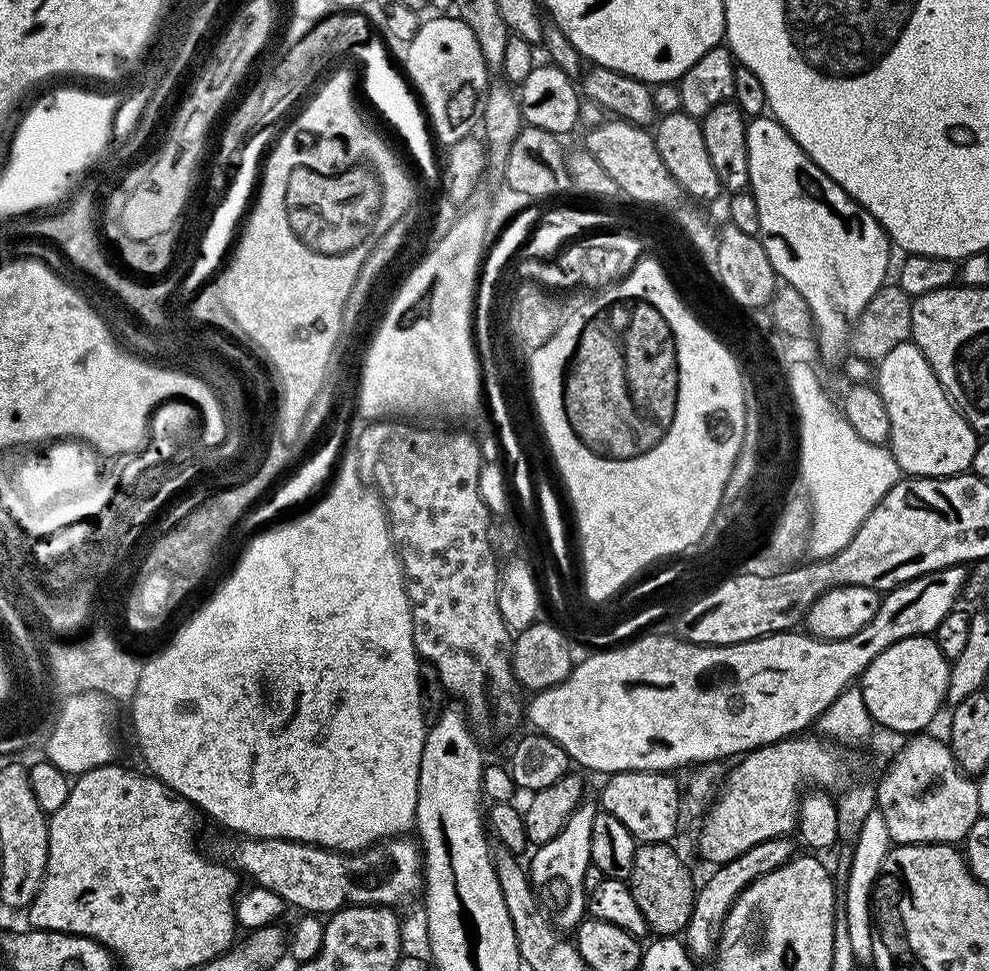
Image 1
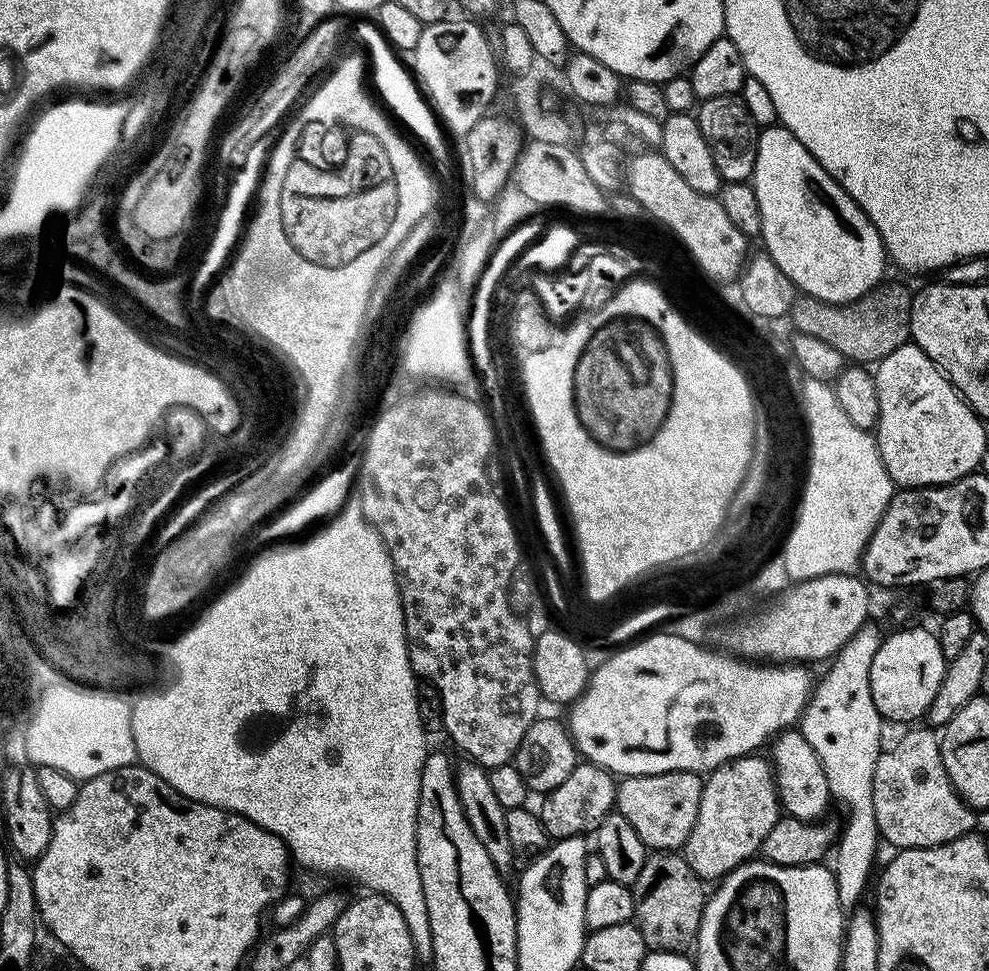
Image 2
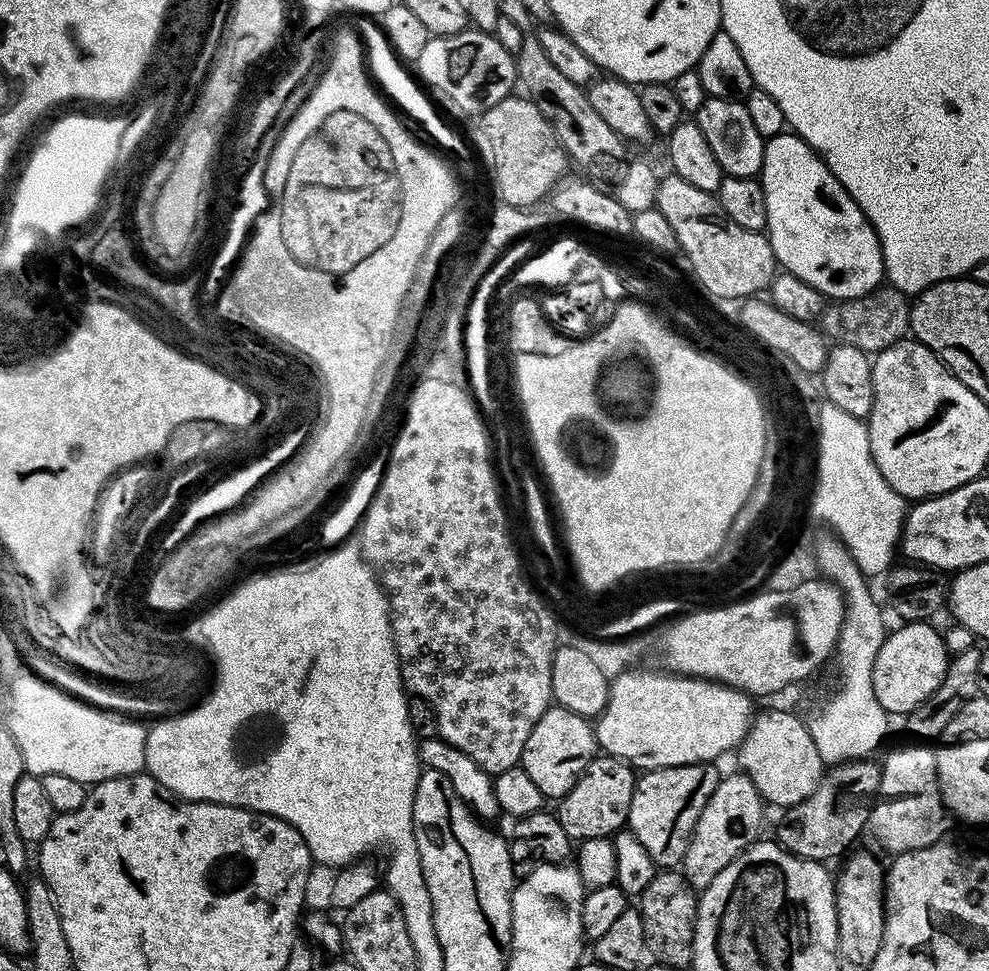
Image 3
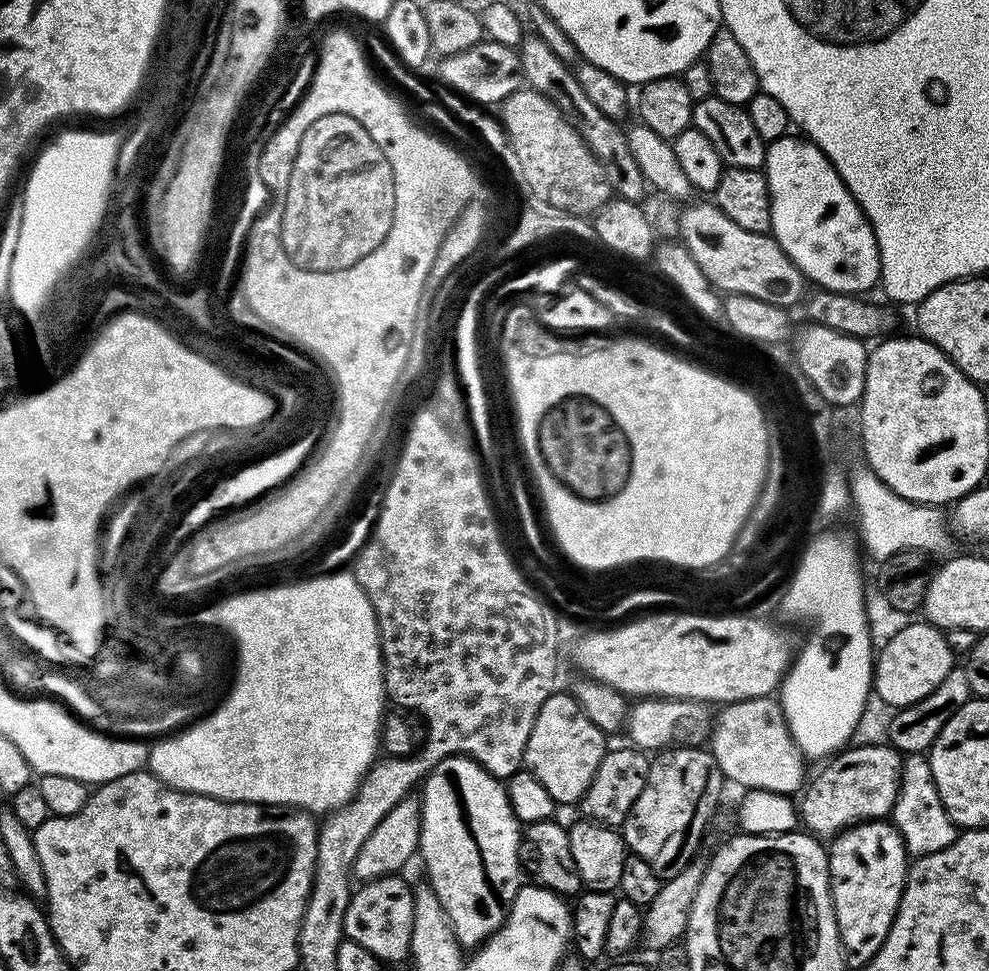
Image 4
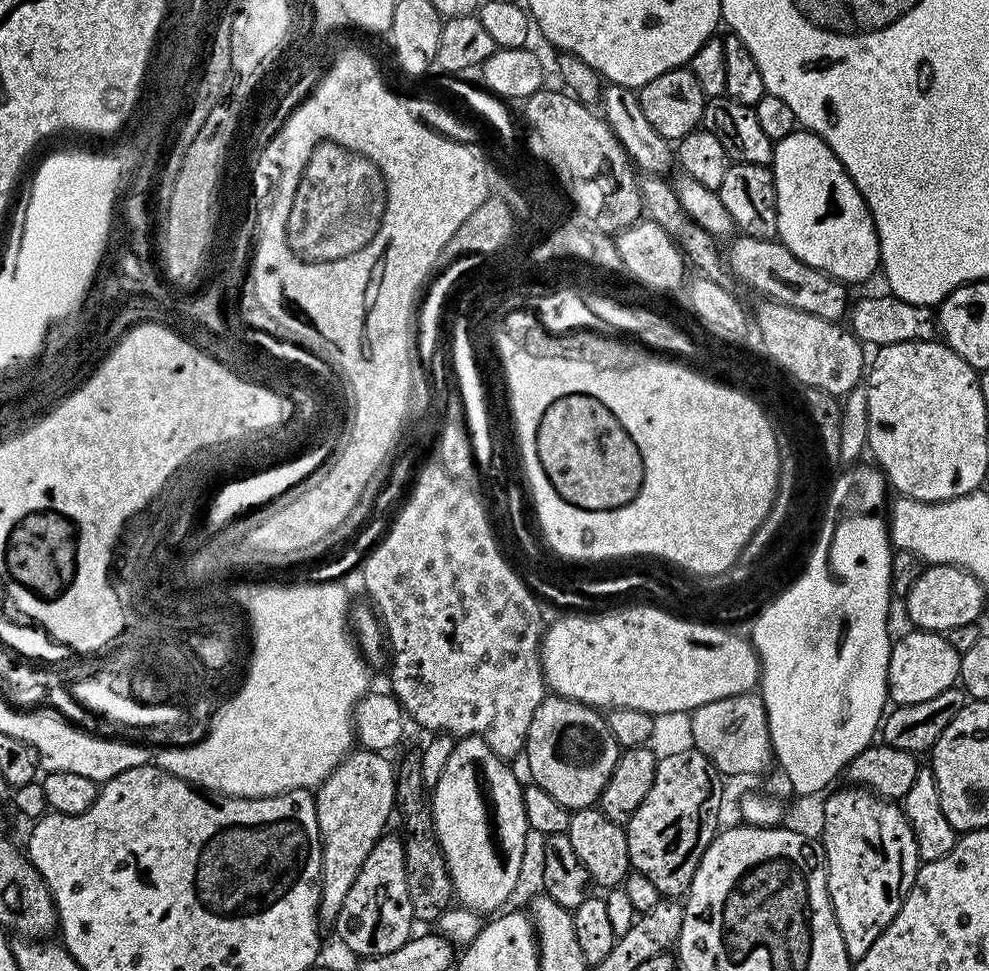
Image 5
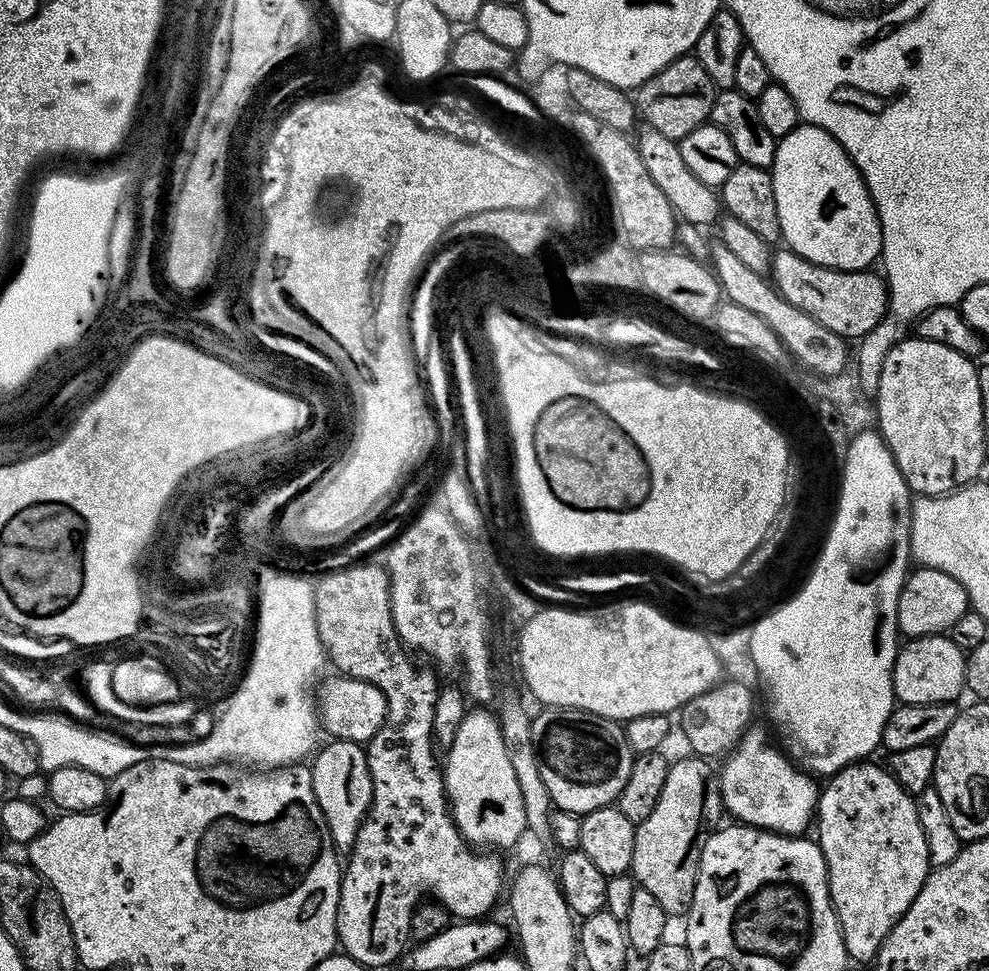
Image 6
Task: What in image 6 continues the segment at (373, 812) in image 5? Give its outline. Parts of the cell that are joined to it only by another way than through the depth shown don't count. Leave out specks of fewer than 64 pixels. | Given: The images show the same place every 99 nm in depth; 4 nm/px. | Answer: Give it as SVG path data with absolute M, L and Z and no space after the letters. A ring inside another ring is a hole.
M335 738L329 739L327 742L329 744L325 748L323 745L310 760L314 798L318 798L318 806L326 818L330 838L337 853L347 854L352 851L358 830L362 826L362 822L368 818L368 809L372 807L372 779L370 778L369 762L367 751L361 744Z

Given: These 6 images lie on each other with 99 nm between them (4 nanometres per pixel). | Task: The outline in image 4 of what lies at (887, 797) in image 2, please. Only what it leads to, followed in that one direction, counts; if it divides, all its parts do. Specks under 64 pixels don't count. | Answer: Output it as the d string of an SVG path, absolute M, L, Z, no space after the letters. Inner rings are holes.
M927 755L904 756L900 789L892 807L890 823L896 827L898 834L902 834L902 842L906 846L909 857L912 858L946 850L946 846L950 846L956 840L957 826L950 818L950 814L946 814L946 806L942 806L942 798L938 798L938 786L934 786L934 774L928 765Z

